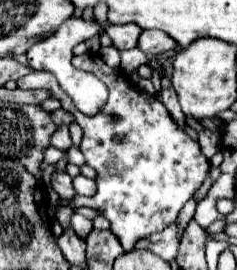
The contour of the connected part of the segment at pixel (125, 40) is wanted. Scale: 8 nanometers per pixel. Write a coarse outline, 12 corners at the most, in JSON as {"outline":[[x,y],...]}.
{"outline":[[134,23],[108,25],[112,45],[120,51],[136,47],[142,33]]}

